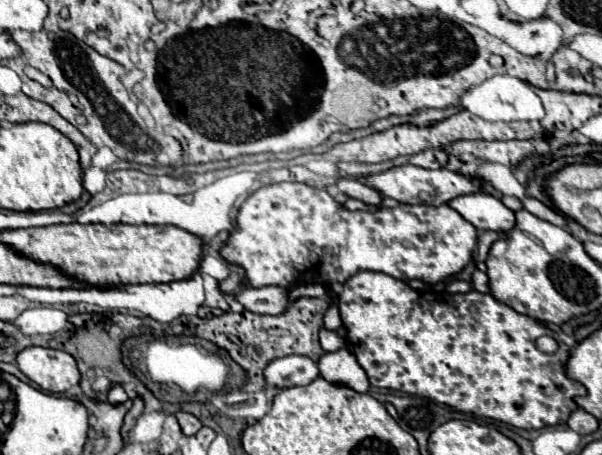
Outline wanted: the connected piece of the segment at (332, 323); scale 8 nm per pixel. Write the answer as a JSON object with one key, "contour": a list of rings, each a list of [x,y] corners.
{"contour":[[[332,303],[330,309],[326,311],[326,315],[324,315],[324,327],[328,331],[338,331],[342,327],[342,319],[340,319],[339,308],[336,307],[336,303]]]}

